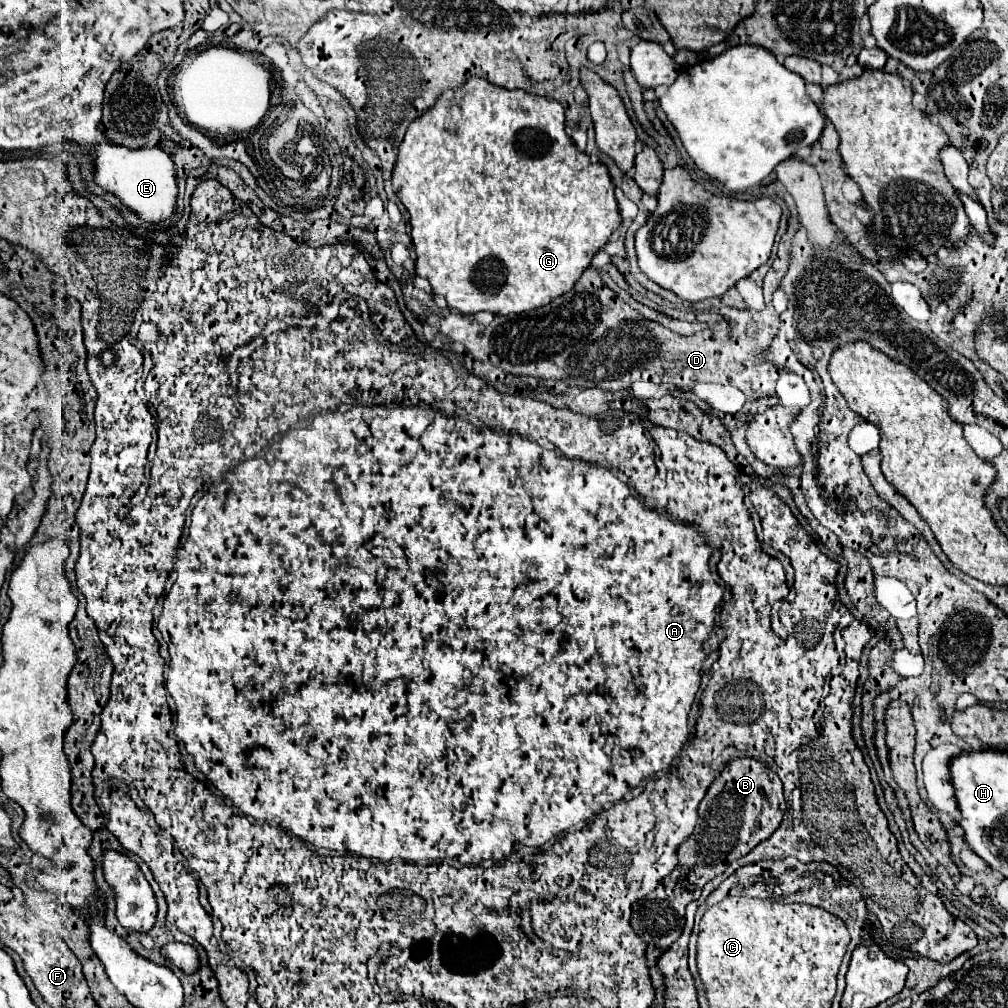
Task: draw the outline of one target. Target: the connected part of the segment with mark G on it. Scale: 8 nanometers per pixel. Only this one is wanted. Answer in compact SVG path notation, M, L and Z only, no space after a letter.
M470 78L458 90L446 90L422 118L410 124L404 136L404 142L400 144L400 154L394 168L392 186L400 202L410 212L412 244L418 254L416 274L430 280L434 296L444 296L450 308L458 312L466 312L466 314L476 314L480 310L488 310L494 314L514 314L514 312L526 312L526 310L550 304L550 300L574 288L574 284L578 282L578 276L582 276L582 272L590 266L596 252L608 242L612 232L622 222L618 214L618 202L614 198L614 184L610 180L608 168L602 162L594 164L588 154L580 152L576 144L572 144L572 138L564 130L562 104L556 102L554 98L540 98L522 90L506 90L482 78Z

